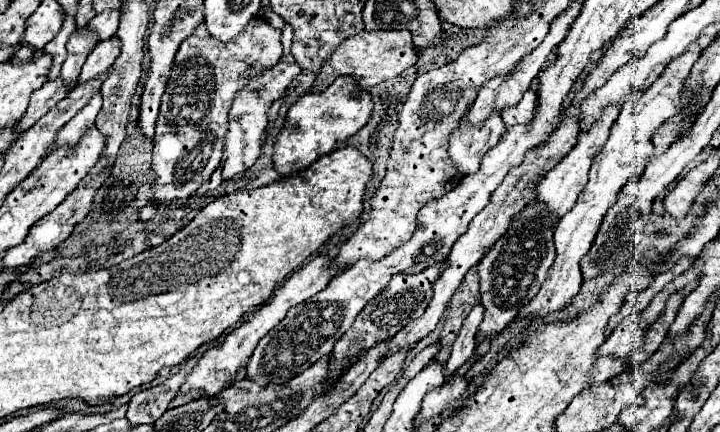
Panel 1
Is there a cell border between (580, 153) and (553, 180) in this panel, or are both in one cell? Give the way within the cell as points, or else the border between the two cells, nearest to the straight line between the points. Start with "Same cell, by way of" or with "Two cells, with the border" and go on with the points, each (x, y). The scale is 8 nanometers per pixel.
Same cell, by way of (566, 165)

